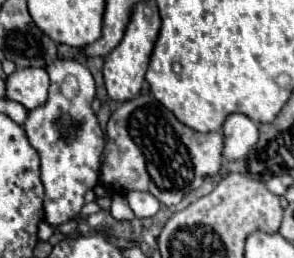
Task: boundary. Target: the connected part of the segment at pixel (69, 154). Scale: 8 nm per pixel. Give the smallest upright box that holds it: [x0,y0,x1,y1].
[24,59,104,227]

